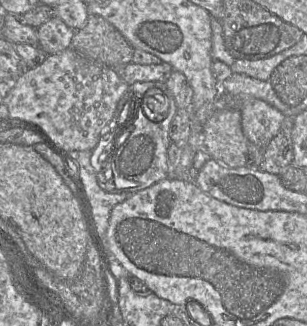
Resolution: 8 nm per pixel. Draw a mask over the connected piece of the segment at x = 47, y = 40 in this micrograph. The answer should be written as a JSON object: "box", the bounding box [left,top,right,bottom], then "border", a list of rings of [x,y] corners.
{"box":[37,16,75,55],"border":[[[54,16],[37,28],[39,47],[47,54],[53,55],[71,48],[75,35],[59,17]]]}

